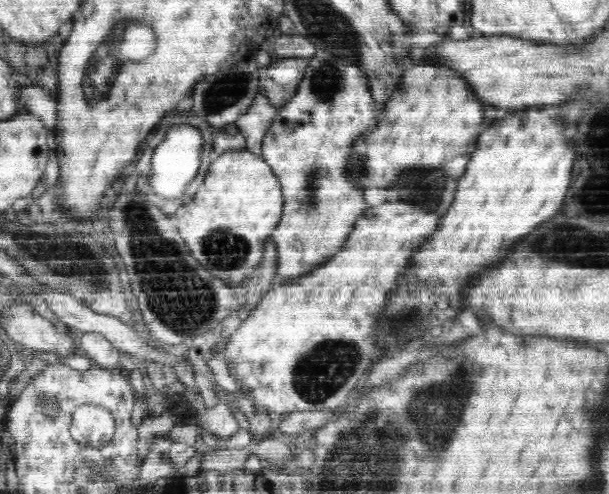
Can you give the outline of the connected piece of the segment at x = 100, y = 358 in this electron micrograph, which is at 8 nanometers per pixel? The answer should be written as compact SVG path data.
M98 333L78 334L80 353L87 356L94 366L104 369L119 367L119 358L123 355L109 341Z

